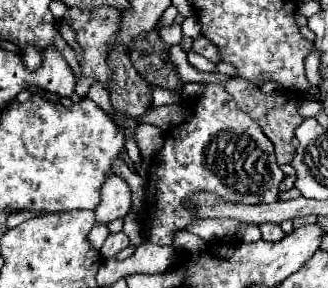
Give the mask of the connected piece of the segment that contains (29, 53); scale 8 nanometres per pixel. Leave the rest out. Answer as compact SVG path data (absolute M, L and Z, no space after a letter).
M27 44L25 46L25 50L21 52L21 60L23 60L23 64L27 66L27 70L29 72L35 72L41 64L43 64L43 56L41 56L41 48L37 48L37 46L33 46L33 44Z

